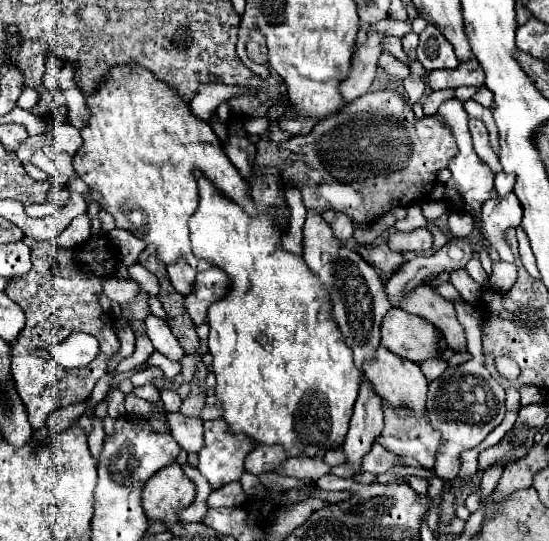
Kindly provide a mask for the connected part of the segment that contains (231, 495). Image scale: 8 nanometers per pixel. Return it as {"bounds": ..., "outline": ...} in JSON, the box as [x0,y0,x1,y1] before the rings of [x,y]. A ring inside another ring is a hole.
{"bounds":[207,484,247,508],"outline":[[[227,484],[225,488],[217,490],[217,492],[211,492],[209,498],[207,498],[208,508],[219,508],[219,507],[233,507],[242,506],[246,501],[247,497],[241,484]]]}

